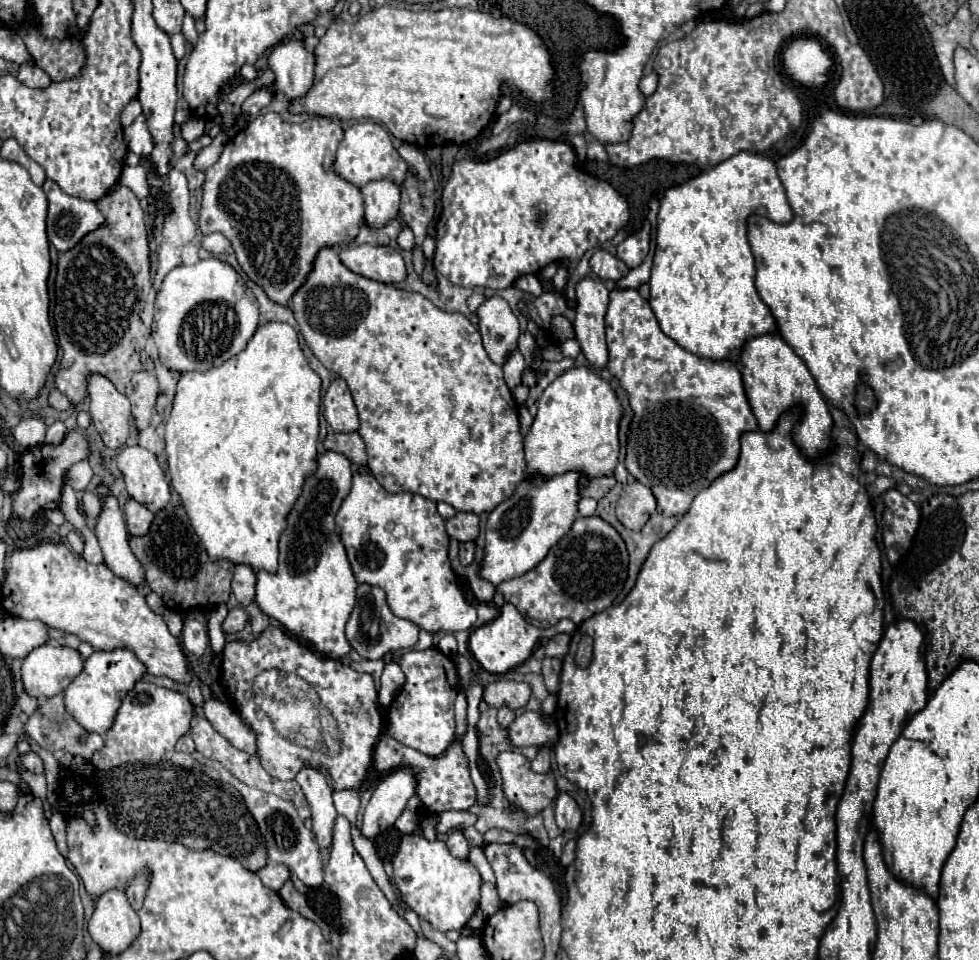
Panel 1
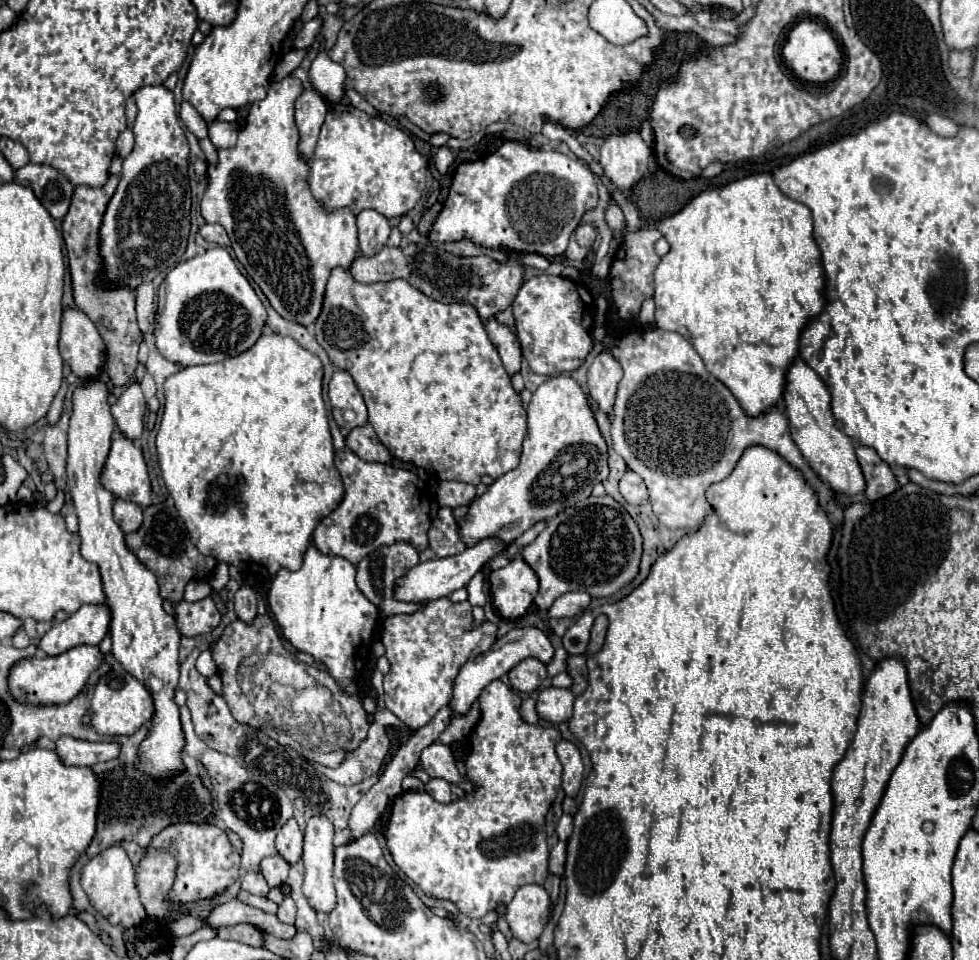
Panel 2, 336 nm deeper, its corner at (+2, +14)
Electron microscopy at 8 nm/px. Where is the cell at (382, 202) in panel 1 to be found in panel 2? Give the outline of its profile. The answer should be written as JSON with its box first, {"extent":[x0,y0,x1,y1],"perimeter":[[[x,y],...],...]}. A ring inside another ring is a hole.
{"extent":[356,210,390,256],"perimeter":[[[362,210],[356,216],[356,220],[358,220],[360,252],[364,256],[374,256],[374,252],[380,252],[390,236],[388,218],[376,210]]]}

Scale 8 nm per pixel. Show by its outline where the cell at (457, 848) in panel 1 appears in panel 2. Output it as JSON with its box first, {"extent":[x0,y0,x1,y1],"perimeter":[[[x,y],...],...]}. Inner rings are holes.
{"extent":[426,780,452,804],"perimeter":[[[430,780],[426,784],[426,792],[436,800],[436,802],[442,802],[442,804],[450,804],[452,802],[452,796],[450,796],[450,784],[446,780]]]}

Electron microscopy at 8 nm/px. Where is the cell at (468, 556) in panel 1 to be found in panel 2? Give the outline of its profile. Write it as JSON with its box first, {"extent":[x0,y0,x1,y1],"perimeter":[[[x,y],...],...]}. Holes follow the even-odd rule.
{"extent":[428,508,466,558],"perimeter":[[[442,508],[438,512],[438,516],[432,522],[432,528],[428,532],[428,538],[430,538],[430,548],[440,558],[456,556],[456,554],[460,554],[466,548],[460,532],[458,532],[458,522],[452,516],[450,508]]]}

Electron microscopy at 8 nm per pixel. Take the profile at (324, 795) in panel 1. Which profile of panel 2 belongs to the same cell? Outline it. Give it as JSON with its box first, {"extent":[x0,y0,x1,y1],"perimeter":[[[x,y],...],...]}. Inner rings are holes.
{"extent":[304,816,336,912],"perimeter":[[[312,816],[304,832],[304,896],[310,900],[314,910],[330,912],[336,904],[334,884],[332,884],[332,838],[334,826],[324,816]]]}

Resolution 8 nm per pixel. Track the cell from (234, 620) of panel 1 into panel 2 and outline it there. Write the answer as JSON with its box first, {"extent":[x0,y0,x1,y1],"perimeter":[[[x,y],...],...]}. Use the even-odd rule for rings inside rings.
{"extent":[176,598,220,636],"perimeter":[[[204,598],[198,602],[178,602],[176,610],[176,624],[184,636],[198,636],[208,634],[220,624],[220,612],[212,598]]]}

